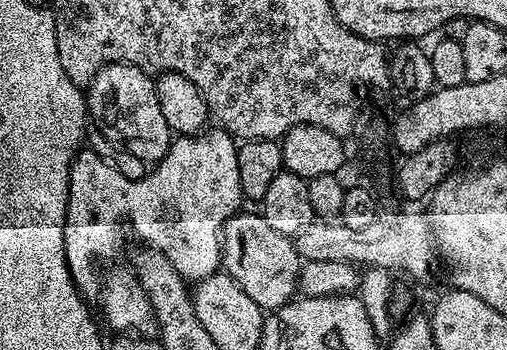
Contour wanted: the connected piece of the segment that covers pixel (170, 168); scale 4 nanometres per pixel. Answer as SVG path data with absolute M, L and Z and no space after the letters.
M221 128L203 129L193 136L173 139L168 152L140 180L120 176L89 148L79 149L70 165L66 219L64 220L64 250L74 285L83 295L97 295L100 290L98 258L110 258L122 246L122 225L130 221L130 230L149 249L158 250L176 268L181 278L201 280L219 273L222 265L222 229L232 215L243 205L240 188L238 146L228 131Z

